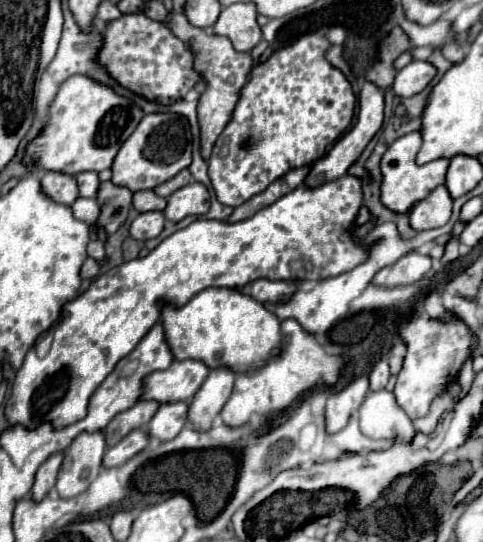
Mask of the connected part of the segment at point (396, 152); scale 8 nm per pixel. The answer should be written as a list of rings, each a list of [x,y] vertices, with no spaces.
[[[411,132],[395,140],[381,158],[381,204],[391,212],[397,212],[397,214],[409,212],[419,200],[427,198],[429,192],[433,192],[437,186],[445,182],[445,170],[449,166],[449,160],[441,158],[437,162],[417,166],[415,156],[419,148],[421,148],[421,136],[419,132]]]

